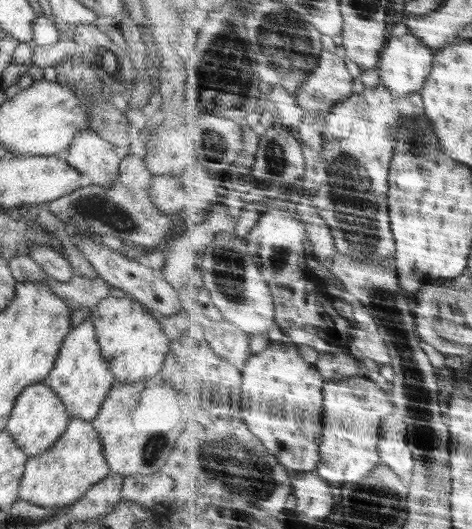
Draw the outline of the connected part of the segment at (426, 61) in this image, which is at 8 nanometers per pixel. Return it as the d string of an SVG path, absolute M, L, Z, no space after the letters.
M406 33L402 37L392 37L383 51L383 58L378 67L380 78L398 98L406 98L410 93L423 92L424 85L435 70L436 53L434 49L422 41L416 33Z

